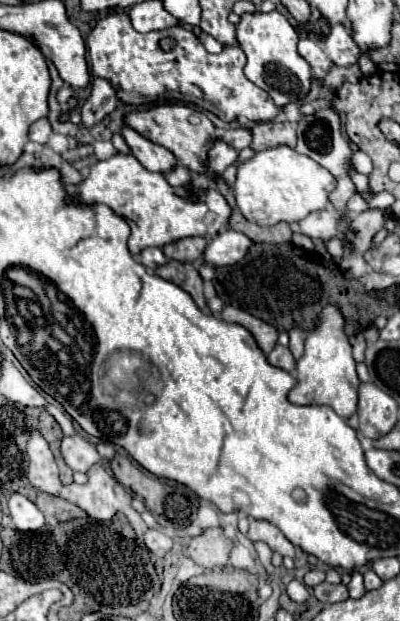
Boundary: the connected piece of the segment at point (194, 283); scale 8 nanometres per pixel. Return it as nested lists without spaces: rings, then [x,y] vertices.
[[[169,261],[167,265],[161,265],[155,273],[159,277],[179,285],[183,291],[187,291],[201,311],[207,309],[207,303],[205,303],[205,297],[203,297],[203,279],[201,279],[201,275],[197,273],[197,269],[191,263]]]

